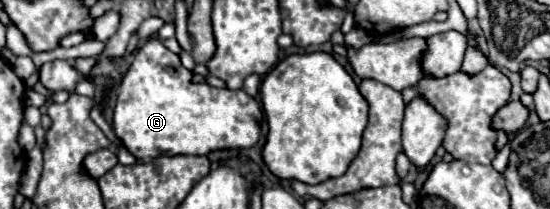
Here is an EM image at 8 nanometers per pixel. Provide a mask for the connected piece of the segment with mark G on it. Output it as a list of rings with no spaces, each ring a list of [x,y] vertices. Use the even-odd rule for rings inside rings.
[[[153,37],[133,57],[125,73],[113,129],[125,147],[141,161],[161,155],[209,155],[221,149],[249,149],[259,141],[263,111],[245,91],[217,89],[207,83],[193,83],[193,73],[181,65],[161,39]]]

